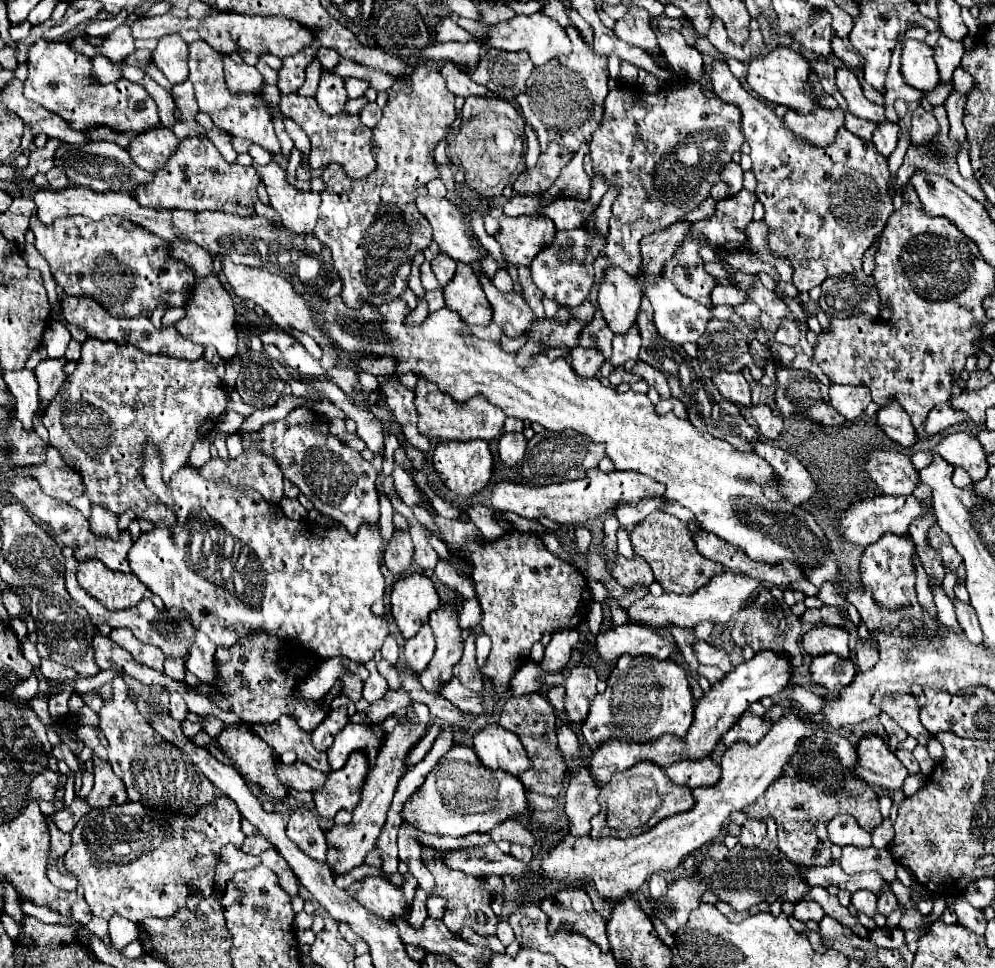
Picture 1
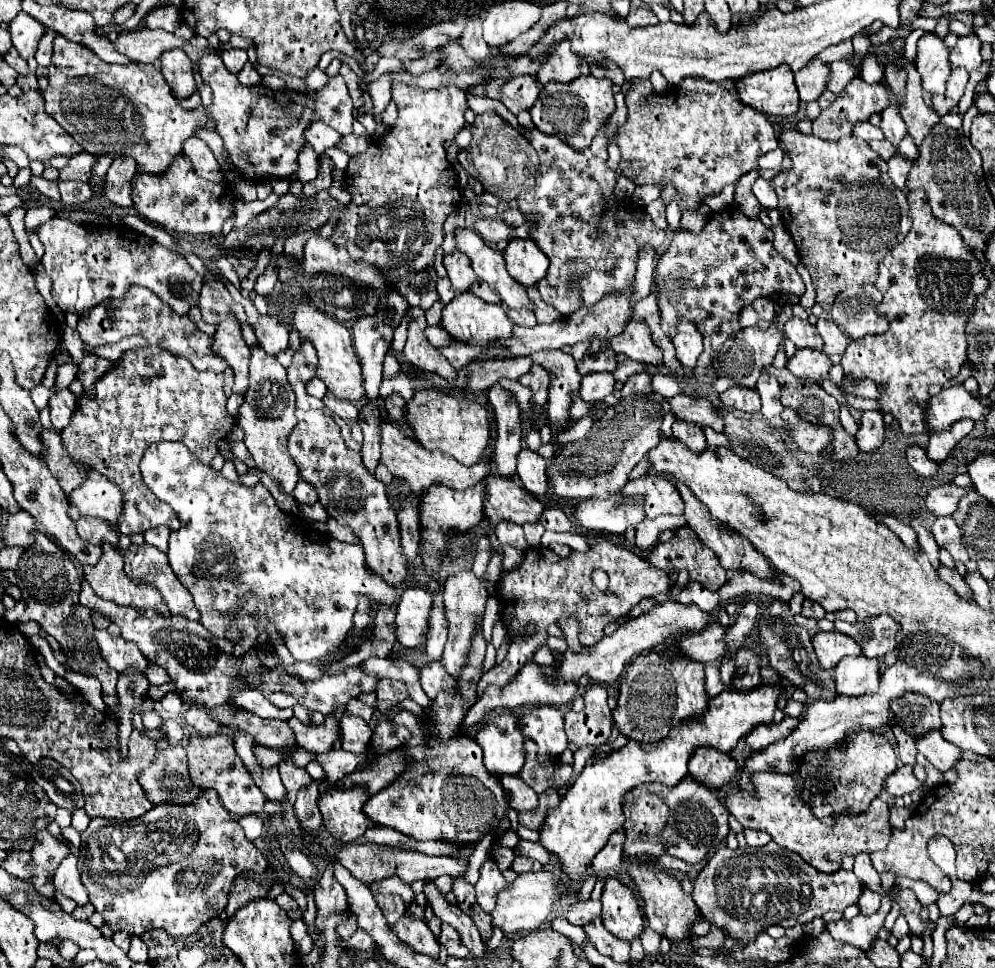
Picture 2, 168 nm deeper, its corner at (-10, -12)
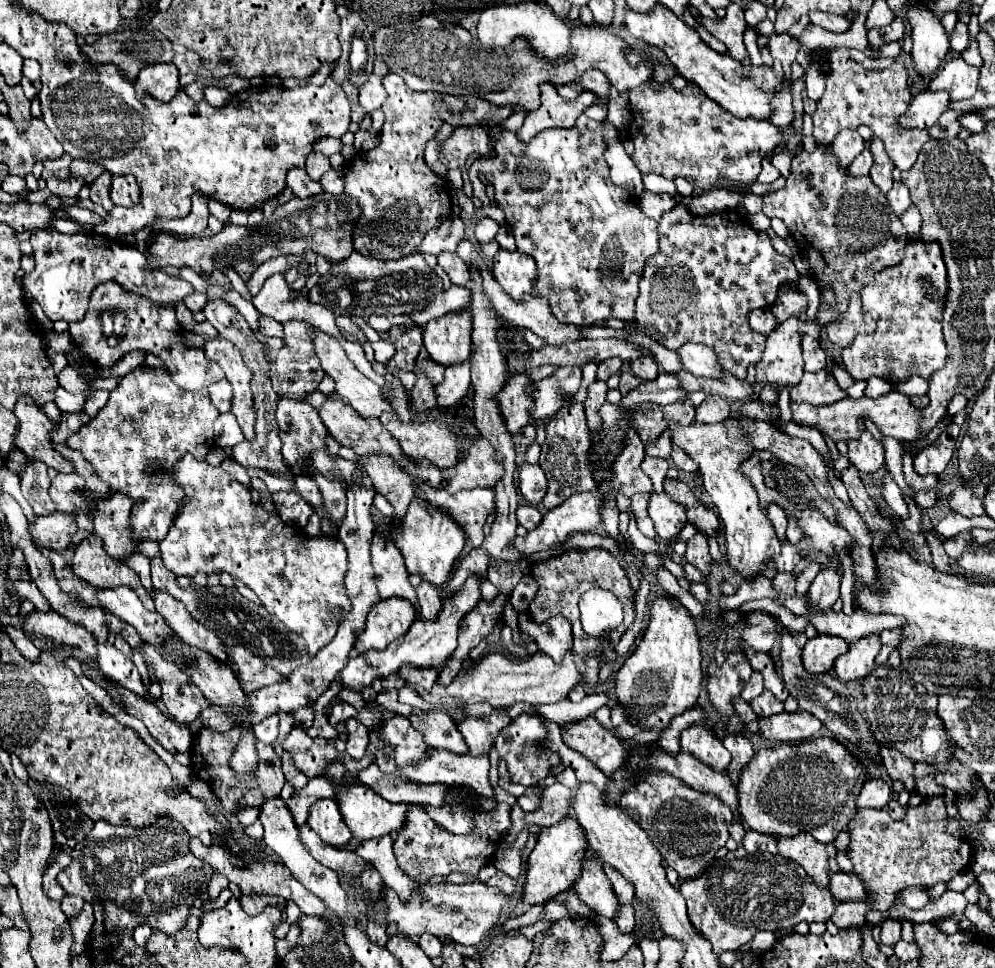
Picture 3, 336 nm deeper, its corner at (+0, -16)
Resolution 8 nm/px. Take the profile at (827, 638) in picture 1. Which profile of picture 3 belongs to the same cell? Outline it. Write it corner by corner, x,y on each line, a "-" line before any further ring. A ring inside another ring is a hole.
819,634
817,638
807,640
801,658
803,658
807,672
823,674
823,672
831,670
835,658
845,654
847,650
849,650
849,644
843,638

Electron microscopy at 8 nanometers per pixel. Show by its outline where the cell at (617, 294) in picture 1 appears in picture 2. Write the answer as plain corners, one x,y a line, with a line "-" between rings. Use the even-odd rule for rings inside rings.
629,322
627,328
609,340
615,354
627,354
631,360
661,368
661,350
651,340
651,330
645,322

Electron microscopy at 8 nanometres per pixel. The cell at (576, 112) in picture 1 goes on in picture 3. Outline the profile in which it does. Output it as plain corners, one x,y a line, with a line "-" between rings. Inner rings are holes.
541,84
541,106
527,112
517,136
527,142
545,128
571,128
577,116
583,114
585,108
593,106
595,100
597,96
591,90
583,90
575,100
565,100
551,84

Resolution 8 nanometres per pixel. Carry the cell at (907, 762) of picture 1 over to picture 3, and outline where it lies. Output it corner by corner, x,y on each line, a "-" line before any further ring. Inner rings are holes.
883,778
865,780
857,798
857,808
883,808
891,800
891,786

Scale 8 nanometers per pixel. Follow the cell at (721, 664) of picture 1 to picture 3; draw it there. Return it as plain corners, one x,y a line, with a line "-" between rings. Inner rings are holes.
753,670
753,676
751,676
751,680
749,680
749,684
743,688
743,692
741,692
741,698
743,700
753,700
755,696
759,696
763,692
763,676
761,676
761,672
757,672
757,670

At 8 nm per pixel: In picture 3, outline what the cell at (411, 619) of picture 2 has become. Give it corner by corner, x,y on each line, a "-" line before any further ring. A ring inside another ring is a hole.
387,598
375,604
367,616
365,632
355,644
357,652
383,650
387,644
403,636
417,620
415,606
405,598

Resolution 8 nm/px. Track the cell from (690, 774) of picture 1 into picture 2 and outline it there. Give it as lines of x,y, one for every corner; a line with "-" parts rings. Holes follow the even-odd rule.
695,748
689,758
689,774
709,788
721,788
737,776
737,762
717,748

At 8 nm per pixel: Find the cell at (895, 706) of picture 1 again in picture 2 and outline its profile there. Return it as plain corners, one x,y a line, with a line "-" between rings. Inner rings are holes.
935,730
917,740
917,750
941,772
955,768
957,760
961,760
963,756
961,748
957,748
955,744
949,744
941,736
941,732
935,732

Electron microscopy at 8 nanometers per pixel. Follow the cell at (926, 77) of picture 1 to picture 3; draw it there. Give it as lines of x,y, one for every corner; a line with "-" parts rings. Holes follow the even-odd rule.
921,4
909,10
909,24
913,38
911,58
915,64
915,72
921,78
931,78
949,52
945,30
941,22
933,18
933,14

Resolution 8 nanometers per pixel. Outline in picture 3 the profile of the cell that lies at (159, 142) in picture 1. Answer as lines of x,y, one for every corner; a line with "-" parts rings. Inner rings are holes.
103,172
89,188
91,188
91,200
95,204
101,204
105,210
113,210
113,200
109,196
109,188
111,188
111,172

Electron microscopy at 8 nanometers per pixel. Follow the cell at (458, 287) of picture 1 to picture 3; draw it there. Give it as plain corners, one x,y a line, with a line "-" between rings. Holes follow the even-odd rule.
469,310
447,312
445,316
425,324
423,346
427,348
429,356
443,366
463,362
469,358
473,348
471,332
473,320

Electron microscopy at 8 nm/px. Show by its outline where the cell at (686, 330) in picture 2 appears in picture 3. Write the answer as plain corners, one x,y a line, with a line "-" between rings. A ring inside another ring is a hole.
683,344
679,350
681,370
691,372
693,376
707,376
707,378
721,378
723,368
717,364
717,356
711,348
703,344

